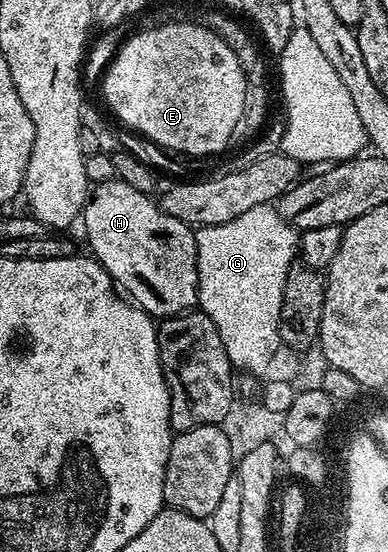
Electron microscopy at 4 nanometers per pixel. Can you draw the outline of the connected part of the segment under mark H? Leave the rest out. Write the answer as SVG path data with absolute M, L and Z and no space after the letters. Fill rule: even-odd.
M119 178L95 185L94 191L88 197L88 203L84 206L83 224L84 232L88 235L88 244L92 247L91 255L112 275L113 281L149 316L153 318L178 316L182 312L189 311L197 303L196 233L186 222L163 212L159 203L149 193L140 192Z

